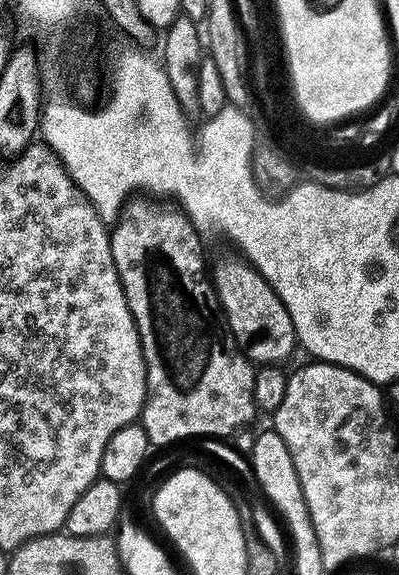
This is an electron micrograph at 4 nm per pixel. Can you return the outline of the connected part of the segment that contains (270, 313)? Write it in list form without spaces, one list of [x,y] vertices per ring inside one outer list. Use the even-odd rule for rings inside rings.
[[[238,255],[227,256],[215,264],[213,283],[219,296],[219,306],[227,318],[227,328],[245,353],[256,366],[279,366],[297,352],[293,318],[281,298],[269,286],[263,275]]]

